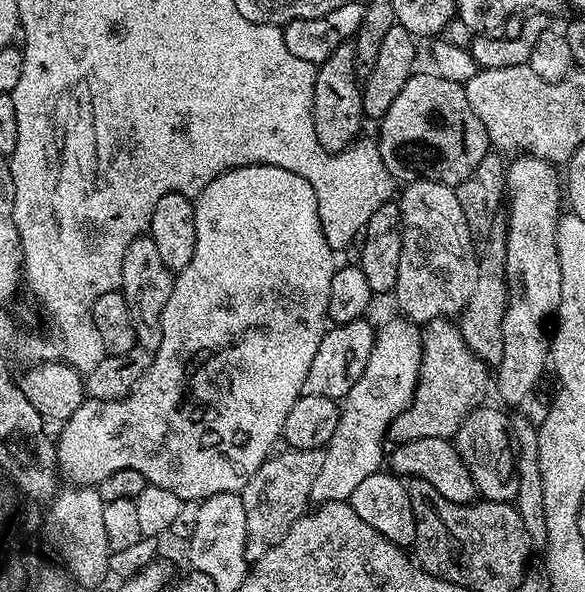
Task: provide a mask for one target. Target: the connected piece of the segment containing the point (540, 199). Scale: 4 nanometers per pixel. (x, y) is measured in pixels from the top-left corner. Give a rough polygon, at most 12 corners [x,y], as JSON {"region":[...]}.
{"region":[[520,154],[504,174],[502,358],[520,404],[550,364],[562,298],[562,176]]}

